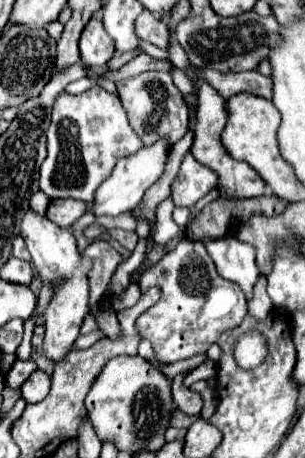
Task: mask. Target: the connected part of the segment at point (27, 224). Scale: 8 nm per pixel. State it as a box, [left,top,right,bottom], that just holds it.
[20,209,90,363]

